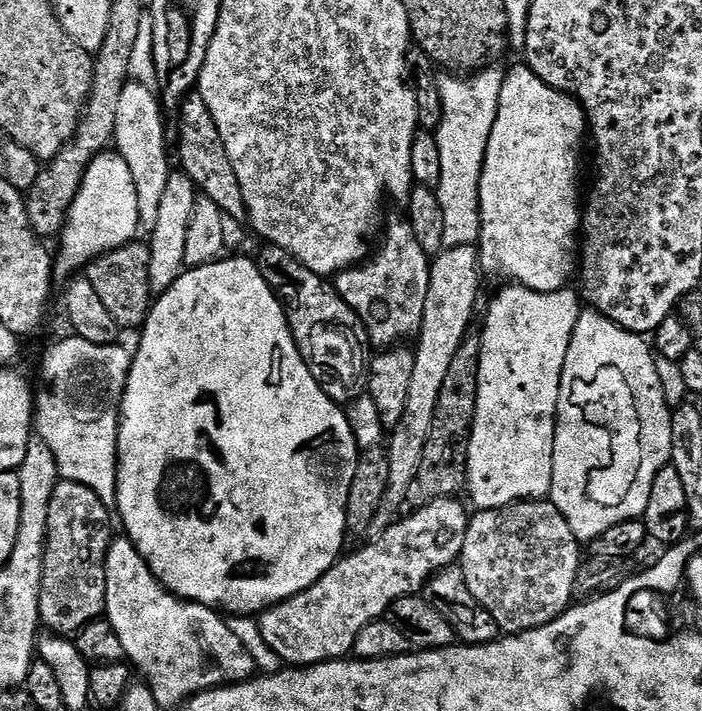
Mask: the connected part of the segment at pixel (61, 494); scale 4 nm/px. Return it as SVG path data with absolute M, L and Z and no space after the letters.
M61 480L50 498L50 518L46 530L44 569L40 587L40 623L49 633L65 638L75 637L77 632L90 622L105 615L106 602L106 560L114 539L112 533L113 513L104 505L102 498L78 482Z

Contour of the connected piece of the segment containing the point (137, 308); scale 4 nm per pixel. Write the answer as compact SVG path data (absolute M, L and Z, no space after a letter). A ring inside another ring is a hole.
M140 243L123 244L121 248L99 256L86 269L86 279L90 286L94 286L98 298L121 330L143 329L154 303L154 293L150 286L150 247L147 243Z

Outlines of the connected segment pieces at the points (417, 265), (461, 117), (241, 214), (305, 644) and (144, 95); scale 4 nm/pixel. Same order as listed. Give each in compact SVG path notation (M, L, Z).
M408 219L390 221L384 236L377 252L375 249L359 266L334 277L336 292L356 311L362 326L366 326L369 345L376 350L397 347L403 336L415 337L419 333L432 269L432 260L414 238Z
M488 66L483 70L468 75L444 74L438 83L442 94L442 122L436 129L438 150L442 154L442 174L440 184L434 189L438 202L442 202L442 215L446 226L444 247L476 246L480 243L480 183L486 158L486 146L490 142L490 130L494 130L494 122L498 114L498 98L502 94L504 72L496 66Z
M198 90L188 93L185 100L180 102L178 109L180 121L176 124L176 140L174 136L174 156L180 159L179 171L184 172L195 182L196 191L201 196L210 198L210 202L216 203L223 210L229 221L237 220L238 223L247 225L248 207L246 198L242 198L242 186L238 186L238 174L234 174L234 165L230 163L230 154L226 154L226 146L222 142L222 134L218 134L218 125L214 122L214 114L210 114L210 106L206 106L206 98Z
M449 498L409 511L408 517L405 515L397 519L381 536L369 539L369 544L353 556L341 555L336 565L322 574L314 586L267 609L258 621L262 638L270 650L288 666L324 664L327 660L345 659L352 652L360 631L370 622L381 619L394 600L419 593L437 572L459 561L470 519L470 512L460 502L459 499Z
M129 82L122 90L122 99L118 105L116 123L115 151L130 166L134 178L134 190L138 190L138 218L145 233L152 233L158 223L158 202L166 190L166 178L170 171L170 140L164 137L164 115L157 93L142 84Z

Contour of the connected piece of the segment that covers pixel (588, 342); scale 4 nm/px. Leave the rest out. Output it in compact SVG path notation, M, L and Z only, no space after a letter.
M595 310L581 311L578 322L574 326L574 334L570 342L570 350L566 350L566 362L562 370L560 397L556 407L556 433L554 434L554 474L552 475L552 490L550 499L558 510L562 510L562 518L570 522L570 530L574 530L577 540L590 542L598 538L610 526L618 526L623 520L641 519L646 510L646 502L650 502L650 486L654 486L654 478L658 478L658 470L669 467L672 459L670 450L670 422L672 408L666 402L666 394L662 394L662 381L658 378L657 357L643 335L628 332L622 326L610 322L600 312Z

